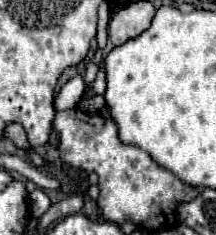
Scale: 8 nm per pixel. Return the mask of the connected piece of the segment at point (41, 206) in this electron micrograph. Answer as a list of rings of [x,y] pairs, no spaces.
[[[36,189],[28,196],[31,216],[40,218],[50,207],[51,201],[42,189]]]

